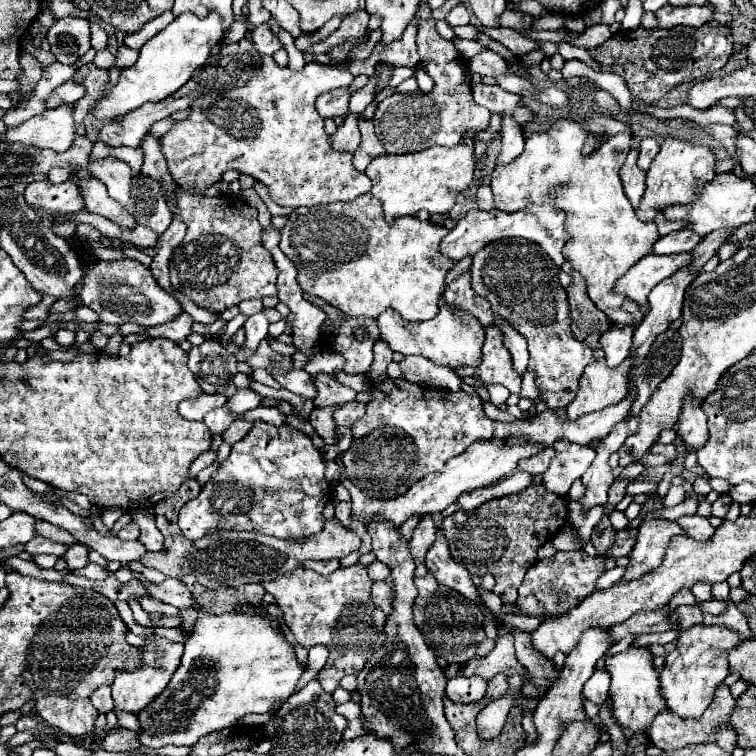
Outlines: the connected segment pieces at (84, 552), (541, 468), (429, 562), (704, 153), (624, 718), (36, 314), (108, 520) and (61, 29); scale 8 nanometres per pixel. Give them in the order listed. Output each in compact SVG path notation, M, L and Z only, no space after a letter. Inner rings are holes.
M72 544L64 554L68 568L84 568L88 564L88 548L84 544Z
M552 446L550 448L546 448L544 452L540 452L540 454L536 454L536 456L532 456L532 458L524 458L520 464L518 464L518 468L520 470L524 470L524 472L528 472L528 474L544 474L546 470L548 470L548 464L550 464L550 460L554 458L554 450L552 450Z
M440 530L436 532L436 542L434 542L432 550L428 550L428 554L426 554L426 568L428 568L428 572L434 574L434 578L442 586L456 590L464 598L472 600L476 606L482 606L482 598L478 594L478 588L472 582L472 576L468 574L468 570L464 566L454 562L454 558L450 556L450 550L448 550L448 542Z
M664 138L662 146L660 146L660 152L656 154L656 158L654 158L650 170L648 170L646 192L642 196L640 208L636 210L638 218L644 220L644 222L656 222L656 224L662 222L666 226L666 234L688 228L688 222L670 222L670 220L666 220L664 208L696 202L698 196L702 194L704 184L710 182L716 176L714 168L712 168L714 160L716 160L716 156L706 146L694 146L694 144L690 144L686 140L680 140L680 138Z
M628 648L626 652L606 656L604 658L606 670L612 674L610 698L614 700L614 718L622 724L632 728L636 734L642 732L652 718L666 708L664 696L660 694L660 676L652 666L652 654L648 648Z
M42 298L42 302L38 302L36 306L28 308L28 312L24 314L24 320L42 320L48 316L48 308L54 302L54 298Z
M114 507L110 509L106 509L102 511L101 519L104 525L108 530L112 530L115 522L122 516L126 510L122 510L121 508Z
M62 18L50 26L46 38L58 62L74 64L90 50L90 24L84 18Z

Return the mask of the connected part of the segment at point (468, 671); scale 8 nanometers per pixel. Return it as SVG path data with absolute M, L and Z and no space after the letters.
M504 634L498 636L496 640L496 648L484 656L484 658L472 658L464 668L460 668L460 674L464 676L482 676L484 680L492 680L496 674L520 674L526 680L526 674L520 666L520 662L516 662L516 654L514 654L514 642L512 642L512 634Z

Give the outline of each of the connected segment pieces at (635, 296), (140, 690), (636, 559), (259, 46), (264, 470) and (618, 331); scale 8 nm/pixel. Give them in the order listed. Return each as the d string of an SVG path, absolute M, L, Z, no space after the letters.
M690 252L670 254L670 256L650 254L650 256L642 258L640 262L636 262L624 274L624 278L616 284L614 292L622 292L630 300L634 300L638 304L646 304L648 294L656 284L674 276L678 270L682 270L684 266L690 266L690 264L692 264L692 254Z
M150 636L150 638L146 638L146 644L140 646L140 652L142 652L140 666L134 672L118 672L114 678L114 684L112 684L112 698L116 702L116 708L132 712L132 714L136 714L136 710L142 710L144 706L148 706L148 702L152 702L152 698L156 698L168 686L172 674L180 666L184 644L170 642L162 636Z
M662 518L644 522L638 528L638 540L636 540L634 550L628 556L630 564L624 570L622 582L640 580L648 572L656 570L664 558L664 548L668 546L670 538L680 536L680 534L686 535L686 532L676 522L662 520Z
M244 17L242 22L244 22L244 24L248 26L248 30L252 32L252 42L254 42L254 46L256 46L256 50L258 50L260 54L272 56L274 52L278 52L278 50L282 48L280 40L274 36L274 32L268 28L268 24L262 24L262 26L258 26L258 28L252 28L252 26L248 24L246 17Z
M256 422L252 430L232 446L230 456L212 474L212 480L202 486L202 492L180 510L178 526L188 540L200 540L206 532L216 528L262 532L276 538L304 538L322 530L322 510L330 498L332 488L324 478L324 458L322 452L312 446L310 438L290 424L276 428L266 422Z
M612 326L612 330L608 330L608 334L602 334L600 346L606 352L606 364L610 368L622 364L624 358L628 356L630 344L632 344L632 332L634 330L630 326L624 326L624 328Z

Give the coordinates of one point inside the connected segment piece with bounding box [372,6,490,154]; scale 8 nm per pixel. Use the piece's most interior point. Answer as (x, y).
(441, 117)

